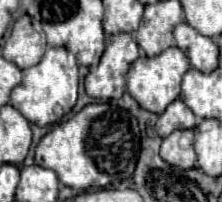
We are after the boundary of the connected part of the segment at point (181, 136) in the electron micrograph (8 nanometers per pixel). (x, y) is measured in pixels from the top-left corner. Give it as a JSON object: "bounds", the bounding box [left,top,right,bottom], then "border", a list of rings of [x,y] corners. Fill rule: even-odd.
{"bounds":[160,130,196,170],"border":[[[174,130],[170,136],[162,140],[160,156],[176,168],[188,170],[196,166],[196,152],[194,152],[194,132],[192,130]]]}

